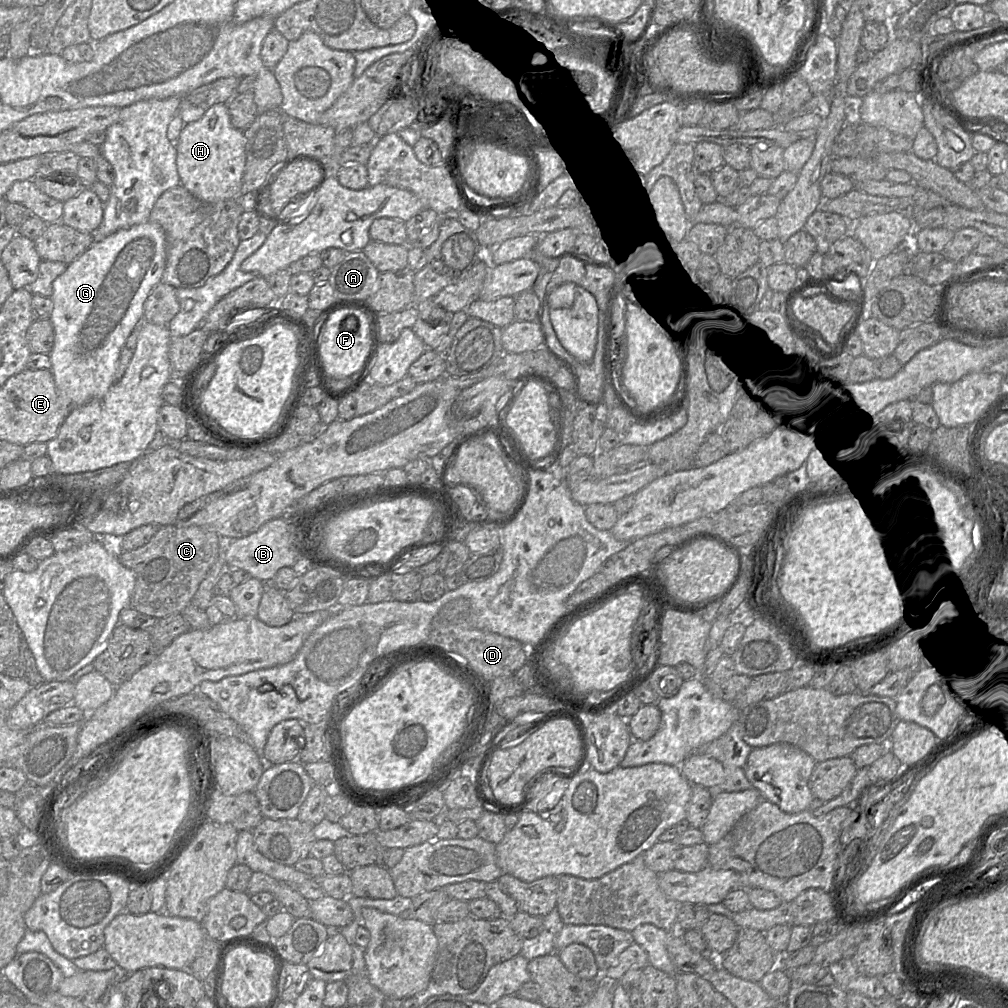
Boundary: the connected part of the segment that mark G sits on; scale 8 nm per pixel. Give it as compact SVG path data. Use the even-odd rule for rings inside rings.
M150 220L120 229L95 242L53 282L53 311L49 317L54 329L54 345L50 352L51 371L59 392L73 408L93 399L101 399L115 383L121 350L133 331L143 321L144 303L160 282L166 265L166 236L163 229Z

